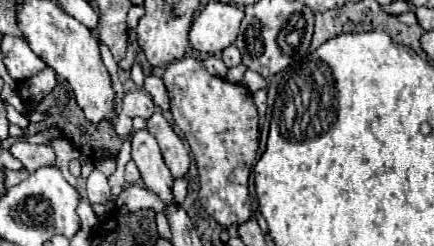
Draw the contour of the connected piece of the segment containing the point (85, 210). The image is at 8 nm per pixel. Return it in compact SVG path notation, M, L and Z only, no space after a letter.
M79 198L79 208L77 208L77 216L81 222L81 230L93 230L97 226L97 216L91 210L91 204L85 198Z

